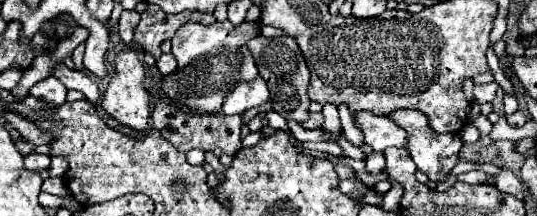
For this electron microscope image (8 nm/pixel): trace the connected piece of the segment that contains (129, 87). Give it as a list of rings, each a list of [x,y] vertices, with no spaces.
[[[123,50],[117,54],[115,58],[115,76],[109,82],[109,88],[103,96],[101,108],[115,118],[119,124],[129,126],[131,130],[137,132],[145,132],[149,126],[149,92],[143,86],[143,78],[145,78],[145,70],[143,70],[143,62],[139,60],[135,50]]]

